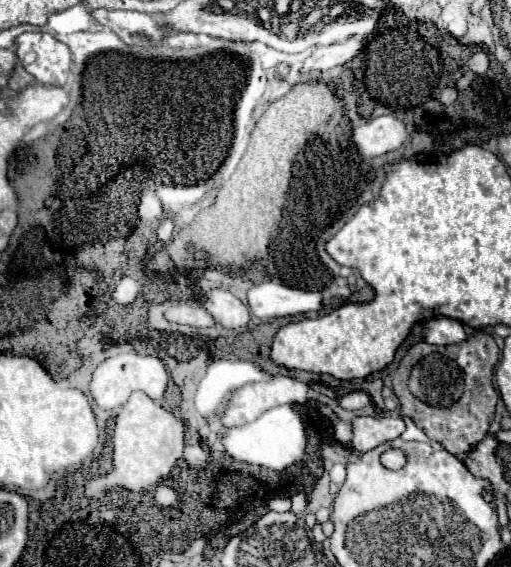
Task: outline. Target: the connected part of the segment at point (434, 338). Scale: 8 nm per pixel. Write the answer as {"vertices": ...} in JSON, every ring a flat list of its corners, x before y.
{"vertices":[[433,318,423,322,423,340,432,345,449,345,466,340,464,325,455,318]]}

